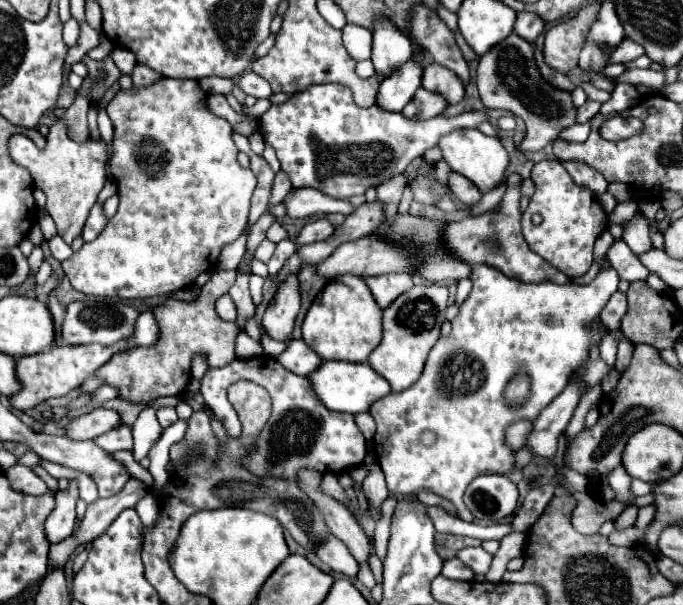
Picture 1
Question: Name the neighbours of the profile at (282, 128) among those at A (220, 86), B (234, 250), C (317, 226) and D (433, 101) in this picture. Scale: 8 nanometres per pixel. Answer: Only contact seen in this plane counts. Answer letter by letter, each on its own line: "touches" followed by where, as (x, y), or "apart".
A: apart
B: apart
C: apart
D: touches (418, 119)

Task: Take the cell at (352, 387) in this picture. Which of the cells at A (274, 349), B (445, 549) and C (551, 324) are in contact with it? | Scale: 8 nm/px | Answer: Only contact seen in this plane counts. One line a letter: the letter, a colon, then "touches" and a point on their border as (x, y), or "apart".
A: apart
B: apart
C: touches (379, 398)

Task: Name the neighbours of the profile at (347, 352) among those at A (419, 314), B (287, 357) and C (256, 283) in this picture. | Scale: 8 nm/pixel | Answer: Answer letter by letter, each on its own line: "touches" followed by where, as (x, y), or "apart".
A: touches (381, 337)
B: touches (312, 349)
C: apart

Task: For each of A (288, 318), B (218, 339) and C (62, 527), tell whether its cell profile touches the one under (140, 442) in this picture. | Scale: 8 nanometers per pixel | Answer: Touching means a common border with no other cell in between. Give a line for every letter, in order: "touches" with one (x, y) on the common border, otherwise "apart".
A: apart
B: touches (164, 395)
C: apart

